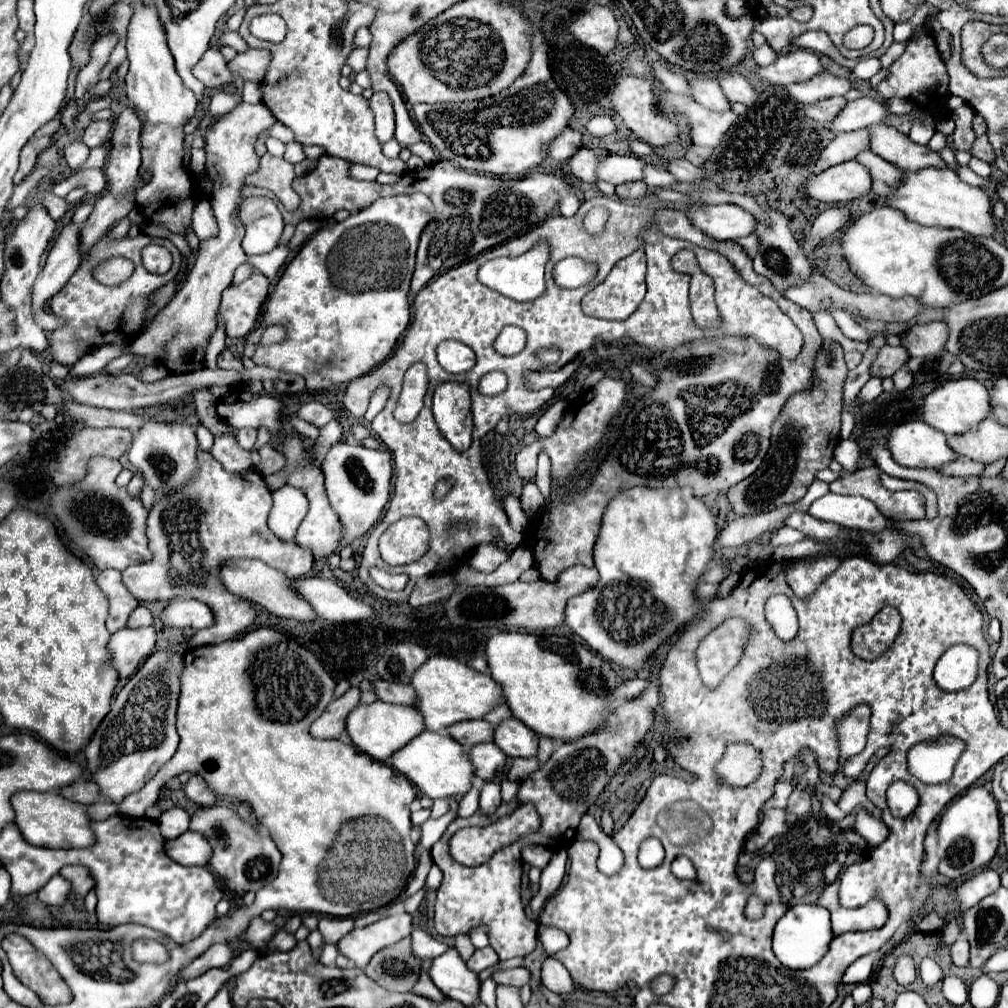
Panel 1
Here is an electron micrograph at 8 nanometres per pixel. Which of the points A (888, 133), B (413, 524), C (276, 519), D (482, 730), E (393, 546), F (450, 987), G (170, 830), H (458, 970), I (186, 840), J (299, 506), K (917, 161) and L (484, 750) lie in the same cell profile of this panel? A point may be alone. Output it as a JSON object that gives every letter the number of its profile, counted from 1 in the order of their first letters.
{"A":1,"B":2,"C":3,"D":4,"E":2,"F":5,"G":6,"H":5,"I":7,"J":3,"K":1,"L":8}

